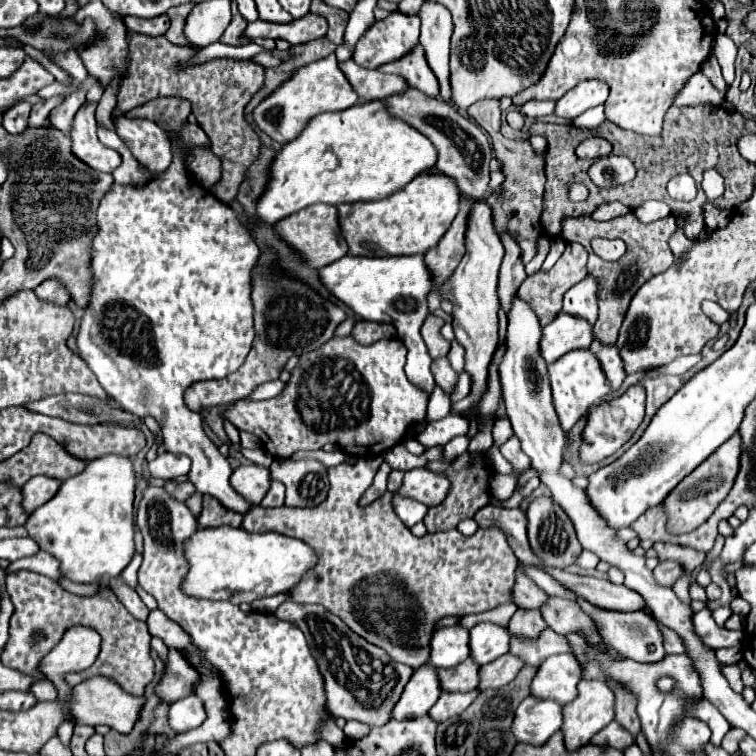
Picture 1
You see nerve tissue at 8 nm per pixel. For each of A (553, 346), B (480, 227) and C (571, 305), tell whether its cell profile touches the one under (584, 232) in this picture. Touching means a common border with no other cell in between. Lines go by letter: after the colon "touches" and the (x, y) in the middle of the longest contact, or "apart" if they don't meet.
A: touches (592, 333)
B: apart
C: touches (596, 297)

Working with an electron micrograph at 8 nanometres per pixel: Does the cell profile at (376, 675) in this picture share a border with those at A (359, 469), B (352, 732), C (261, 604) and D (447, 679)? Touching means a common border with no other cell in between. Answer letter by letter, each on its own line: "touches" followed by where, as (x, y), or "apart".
A: touches (353, 631)
B: touches (360, 721)
C: touches (280, 604)
D: apart

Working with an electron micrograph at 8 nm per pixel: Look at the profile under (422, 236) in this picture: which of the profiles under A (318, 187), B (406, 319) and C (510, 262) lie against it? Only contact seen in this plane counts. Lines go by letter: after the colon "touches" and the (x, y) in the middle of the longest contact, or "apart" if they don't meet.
A: touches (384, 197)
B: touches (385, 256)
C: apart

